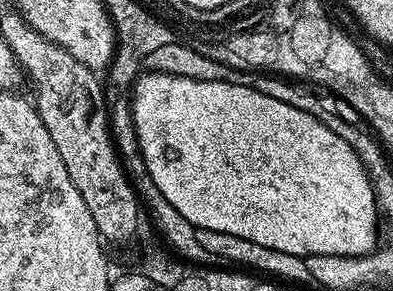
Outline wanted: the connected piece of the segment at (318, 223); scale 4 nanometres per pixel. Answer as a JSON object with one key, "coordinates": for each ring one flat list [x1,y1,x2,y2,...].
{"coordinates":[[143,72,138,75,129,94,131,119,135,125,137,144,140,145,141,156,145,167,157,184,161,196,173,204,177,212,200,230,211,229,213,232,232,233,244,240,253,240,253,244,262,244,265,248,277,248,277,252,289,252,298,258,311,256,347,256,362,258,370,254,377,246,377,207,375,193,371,187,371,178,361,164,357,152,333,128,325,128,321,120,317,120,309,112,301,112,301,108,293,108,291,104,281,104,281,100,273,100,273,96,265,96,265,92,253,92,253,88,228,82,213,80,193,80,185,76,166,72]]}

